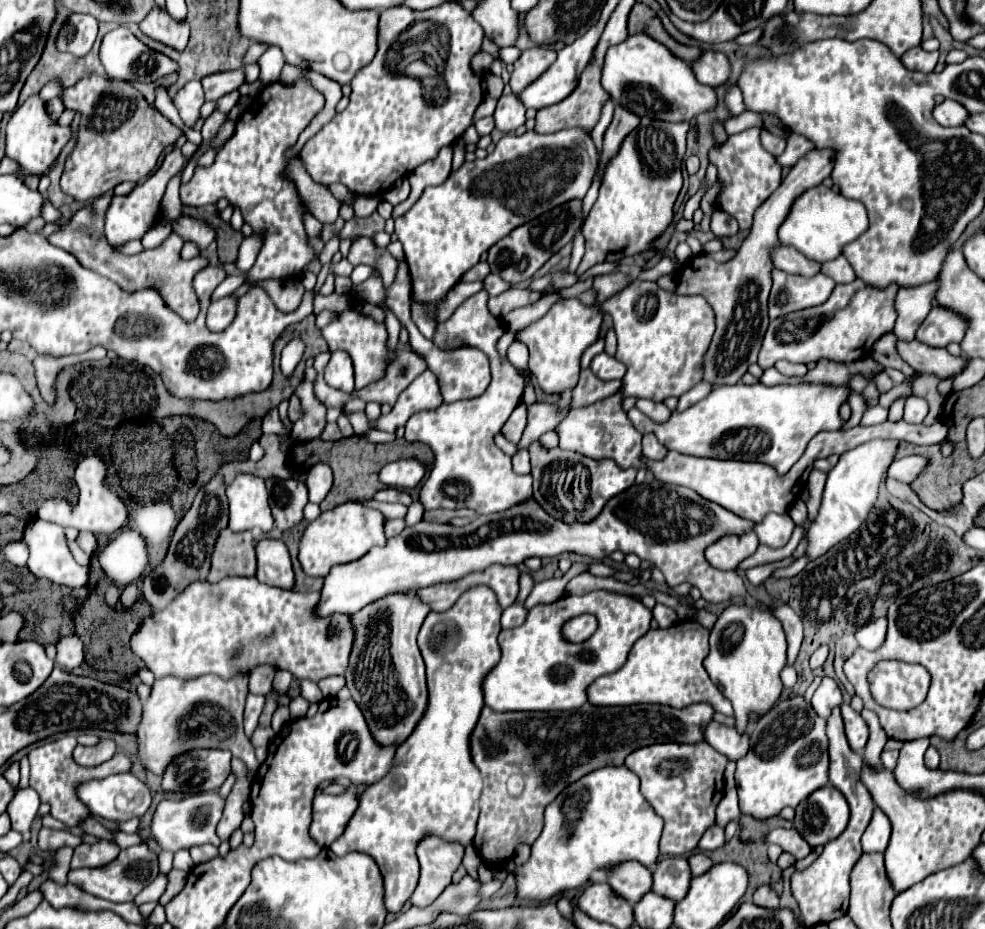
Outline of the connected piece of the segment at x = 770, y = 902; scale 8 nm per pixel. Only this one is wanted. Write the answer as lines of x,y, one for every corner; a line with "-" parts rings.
761,886
757,888
755,896
753,896
753,902
761,908
769,908
769,910
777,910
779,908
779,896
777,892
771,888
771,886

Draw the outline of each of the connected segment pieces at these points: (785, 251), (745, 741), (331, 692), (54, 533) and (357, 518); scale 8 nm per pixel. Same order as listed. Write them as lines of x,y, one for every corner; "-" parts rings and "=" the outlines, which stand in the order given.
779,246
773,250
773,264
775,268
787,272
787,274
799,274
799,276
815,276
821,272
821,264
809,260
803,256
797,248
791,246
=
711,722
705,728
705,740
723,756
727,756
727,760
737,762
741,760
747,750
749,750
749,734
747,732
737,732
735,728
723,726
719,722
=
329,676
329,678
325,678
325,680
319,682
319,688
321,688
321,692
323,692
325,698
337,696
337,692
339,692
343,686
345,686
345,676
=
35,520
27,526
25,530
25,536
23,536
25,544
29,546
31,550
31,556
29,556
29,570
37,576
37,578
47,578
55,584
63,584
67,588
85,588
89,584
89,574
91,574
91,568
89,566
81,566
75,562
69,546
67,546
67,536
65,536
65,530
53,522
45,522
45,520
=
359,502
341,504
311,522
299,542
299,562
309,576
327,576
335,564
347,564
365,556
373,546
385,546
385,516

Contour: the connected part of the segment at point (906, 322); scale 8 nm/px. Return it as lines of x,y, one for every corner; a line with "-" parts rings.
937,282
913,286
913,288
899,288
897,300
895,300
899,318
897,318
895,330
893,330
893,334
899,340
905,340
905,342
915,340
917,328
921,326
921,322
927,318
927,314
933,308
937,290
939,290

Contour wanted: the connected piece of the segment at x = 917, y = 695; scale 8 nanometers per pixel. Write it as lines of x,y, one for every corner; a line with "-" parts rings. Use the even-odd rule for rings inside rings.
897,660
881,661
871,670
871,694
881,706
911,710
919,706
929,690
929,672
919,664

